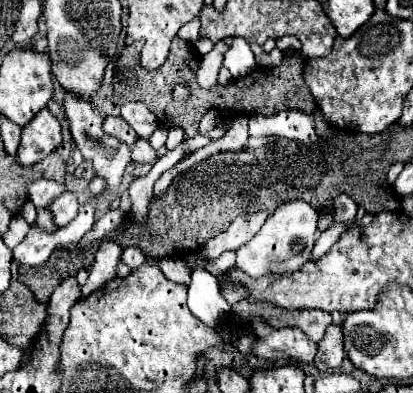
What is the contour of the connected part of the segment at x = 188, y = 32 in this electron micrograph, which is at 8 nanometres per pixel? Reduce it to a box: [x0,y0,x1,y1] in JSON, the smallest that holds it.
[177,16,201,43]

